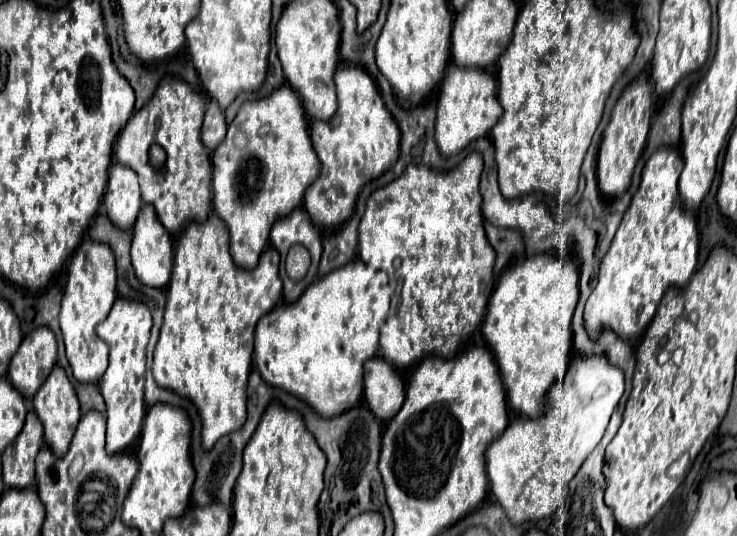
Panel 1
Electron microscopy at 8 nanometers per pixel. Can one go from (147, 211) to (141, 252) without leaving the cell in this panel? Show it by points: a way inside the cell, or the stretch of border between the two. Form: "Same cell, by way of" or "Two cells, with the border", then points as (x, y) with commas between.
Same cell, by way of (147, 232)

